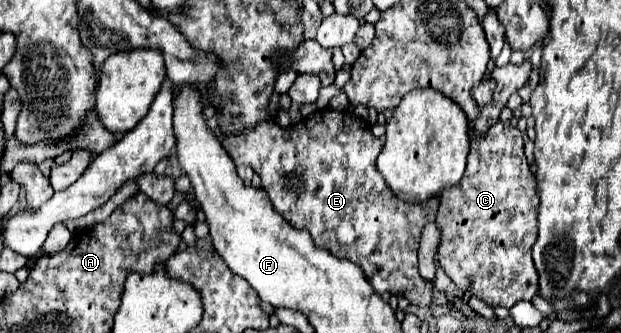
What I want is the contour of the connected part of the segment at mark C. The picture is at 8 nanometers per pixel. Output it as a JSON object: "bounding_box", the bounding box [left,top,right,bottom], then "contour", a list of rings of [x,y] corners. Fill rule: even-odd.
{"bounding_box":[436,122,538,306],"contour":[[[498,122],[494,124],[494,128],[488,130],[482,140],[472,144],[472,150],[468,154],[468,168],[460,184],[446,188],[440,194],[440,208],[436,216],[436,224],[442,232],[438,246],[440,266],[446,270],[446,274],[458,288],[474,292],[474,296],[482,298],[488,306],[532,300],[538,294],[538,274],[530,254],[538,234],[536,214],[536,180],[524,156],[522,132],[518,128],[512,128],[510,124]]]}

